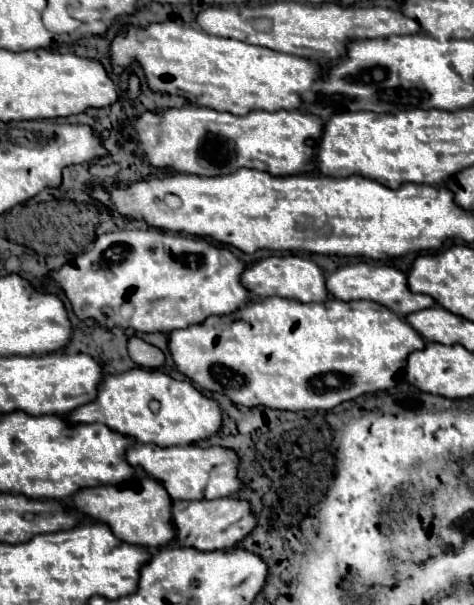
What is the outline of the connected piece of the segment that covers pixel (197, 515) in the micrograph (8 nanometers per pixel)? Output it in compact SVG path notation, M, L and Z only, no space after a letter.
M222 497L222 499L202 499L202 501L174 501L174 523L176 523L176 545L196 547L200 551L214 551L238 545L244 537L248 537L258 519L250 509L250 503L236 497Z

